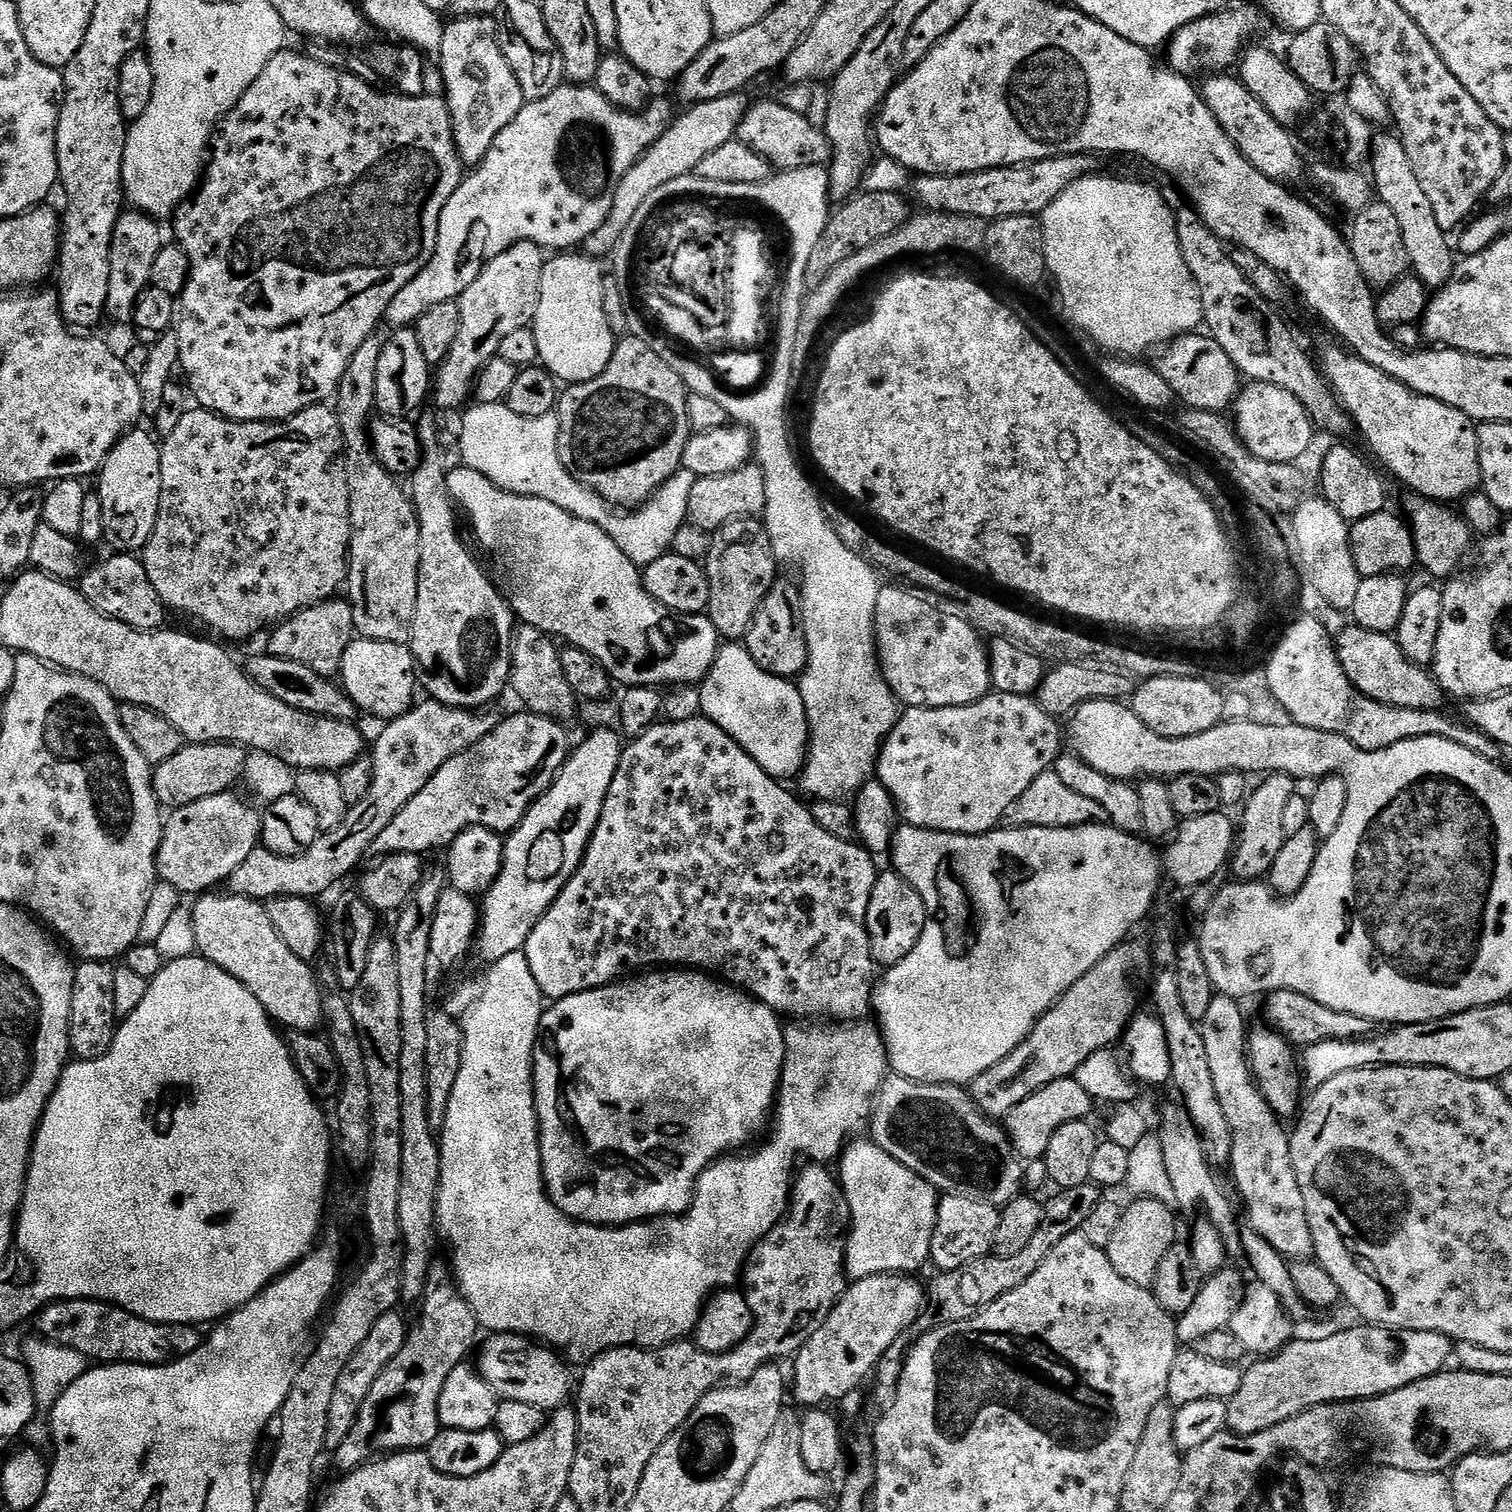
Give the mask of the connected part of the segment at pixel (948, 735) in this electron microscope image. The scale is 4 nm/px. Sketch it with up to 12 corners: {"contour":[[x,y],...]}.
{"contour":[[1032,696],[901,711],[903,823],[981,836],[1061,755]]}

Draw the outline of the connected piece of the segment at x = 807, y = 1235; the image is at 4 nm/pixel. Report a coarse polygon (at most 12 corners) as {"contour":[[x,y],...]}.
{"contour":[[823,1163],[795,1173],[742,1291],[744,1374],[799,1352],[850,1283],[852,1211]]}

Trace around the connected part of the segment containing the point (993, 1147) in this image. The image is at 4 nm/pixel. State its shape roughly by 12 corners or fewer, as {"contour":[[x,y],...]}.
{"contour":[[884,1077],[879,1148],[997,1206],[1025,1161],[967,1087]]}

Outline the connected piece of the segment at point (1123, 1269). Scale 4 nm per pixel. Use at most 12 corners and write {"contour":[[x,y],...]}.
{"contour":[[1136,1198],[1106,1251],[1126,1282],[1151,1289],[1177,1243],[1177,1213]]}

